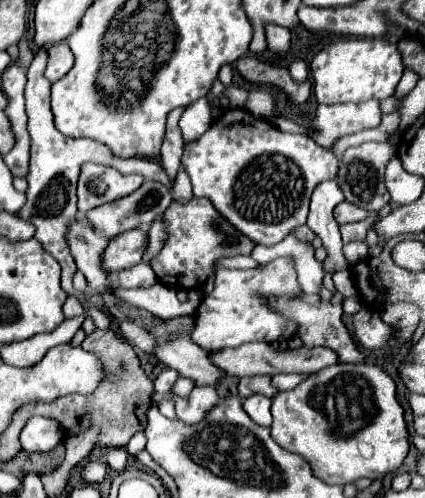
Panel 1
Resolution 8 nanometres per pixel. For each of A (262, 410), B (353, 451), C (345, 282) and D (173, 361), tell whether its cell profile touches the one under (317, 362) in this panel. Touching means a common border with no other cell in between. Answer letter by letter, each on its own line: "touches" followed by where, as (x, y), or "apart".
A: apart
B: touches (323, 368)
C: apart
D: touches (215, 364)

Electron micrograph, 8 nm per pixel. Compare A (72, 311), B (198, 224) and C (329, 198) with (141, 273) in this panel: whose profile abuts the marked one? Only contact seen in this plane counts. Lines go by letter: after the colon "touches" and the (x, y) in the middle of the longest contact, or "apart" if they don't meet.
A: apart
B: touches (154, 272)
C: apart

